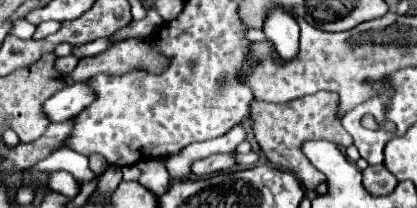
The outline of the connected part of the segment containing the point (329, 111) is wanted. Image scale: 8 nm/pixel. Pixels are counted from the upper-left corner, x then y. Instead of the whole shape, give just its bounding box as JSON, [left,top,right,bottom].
[250,92,353,190]

